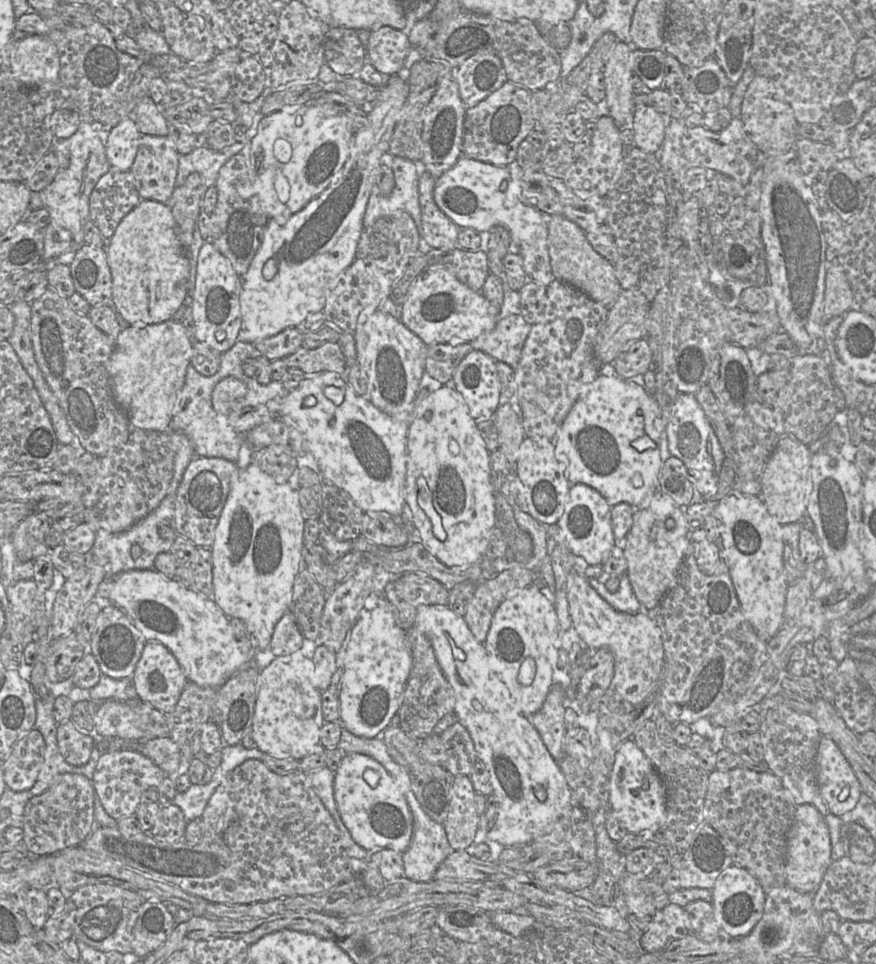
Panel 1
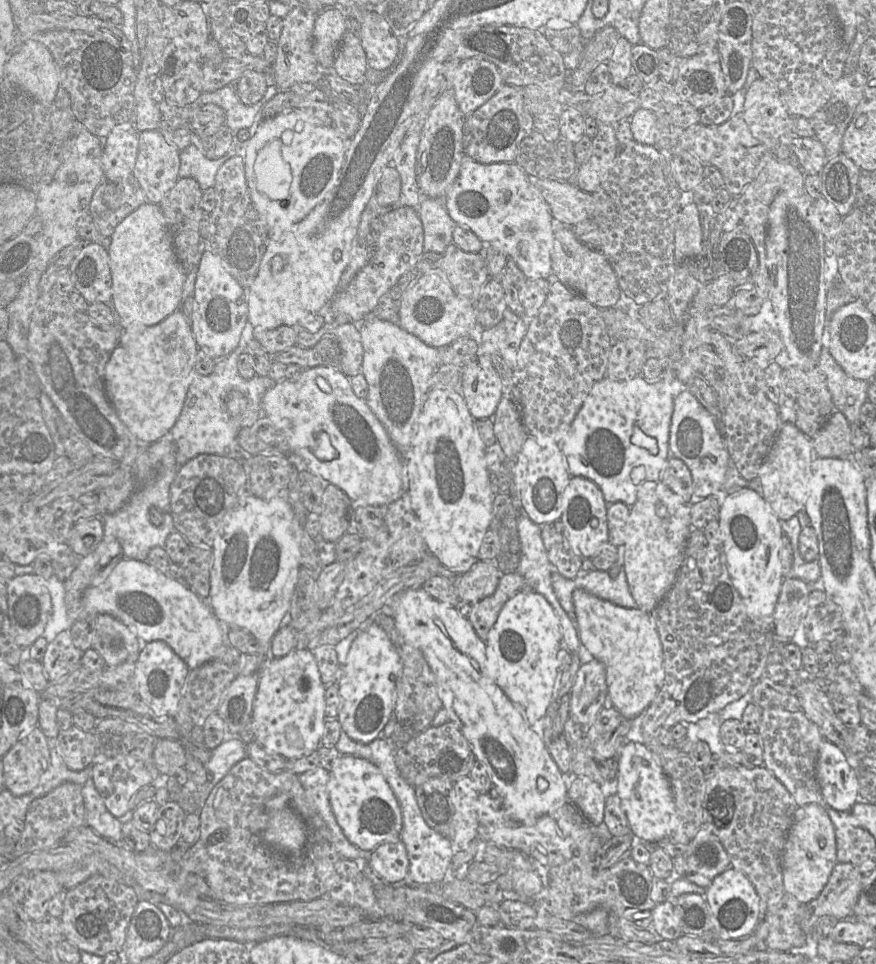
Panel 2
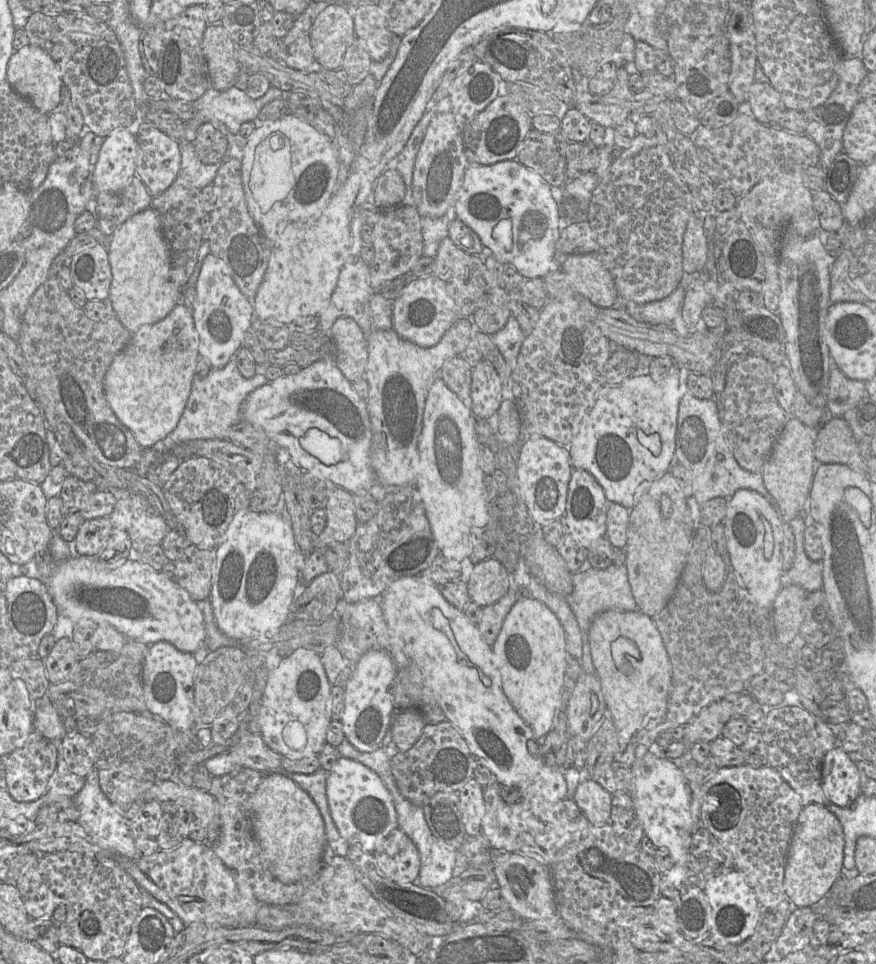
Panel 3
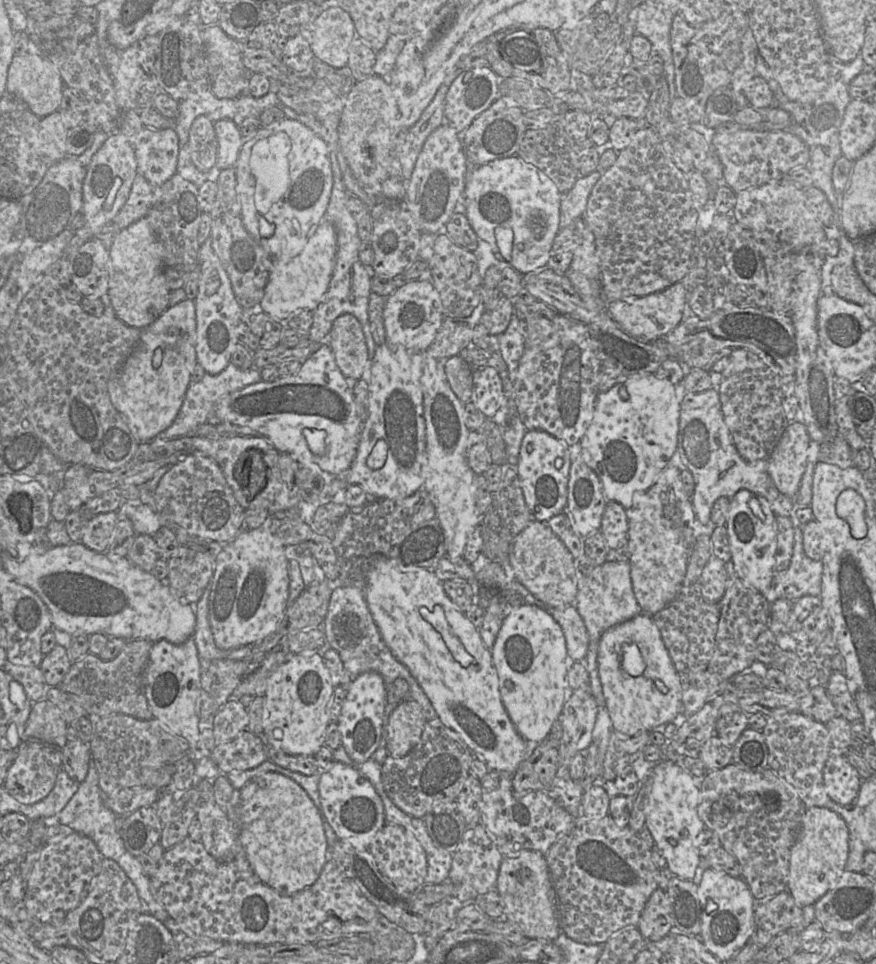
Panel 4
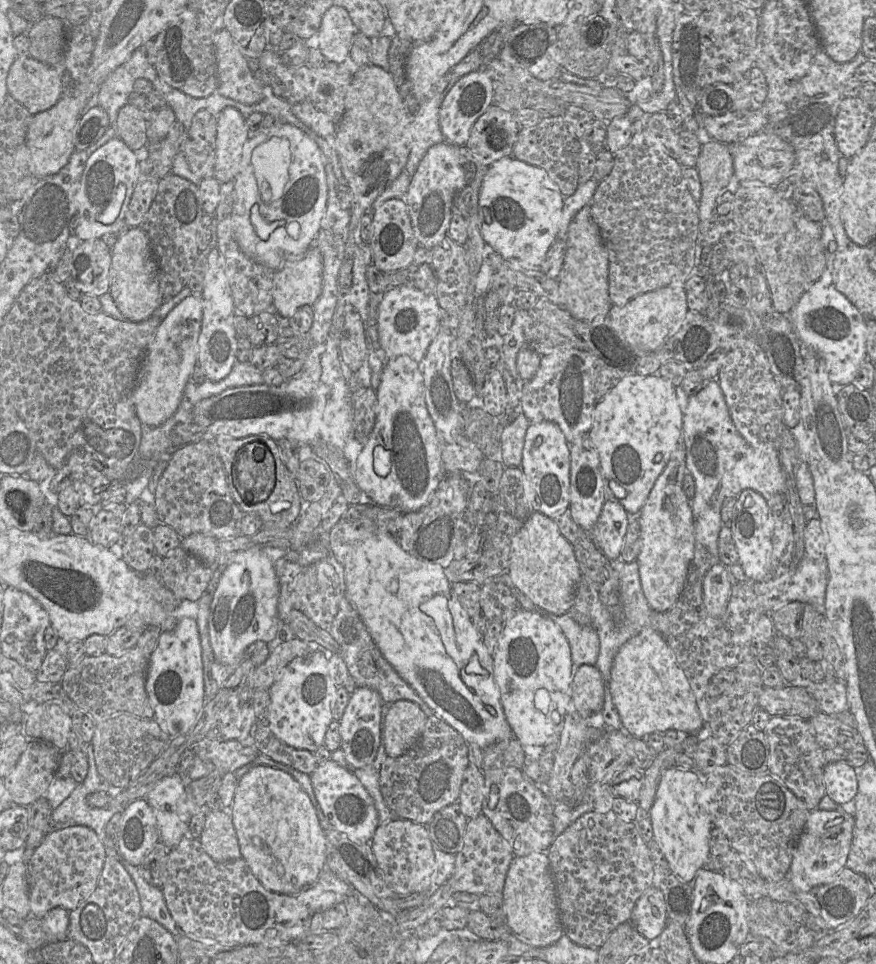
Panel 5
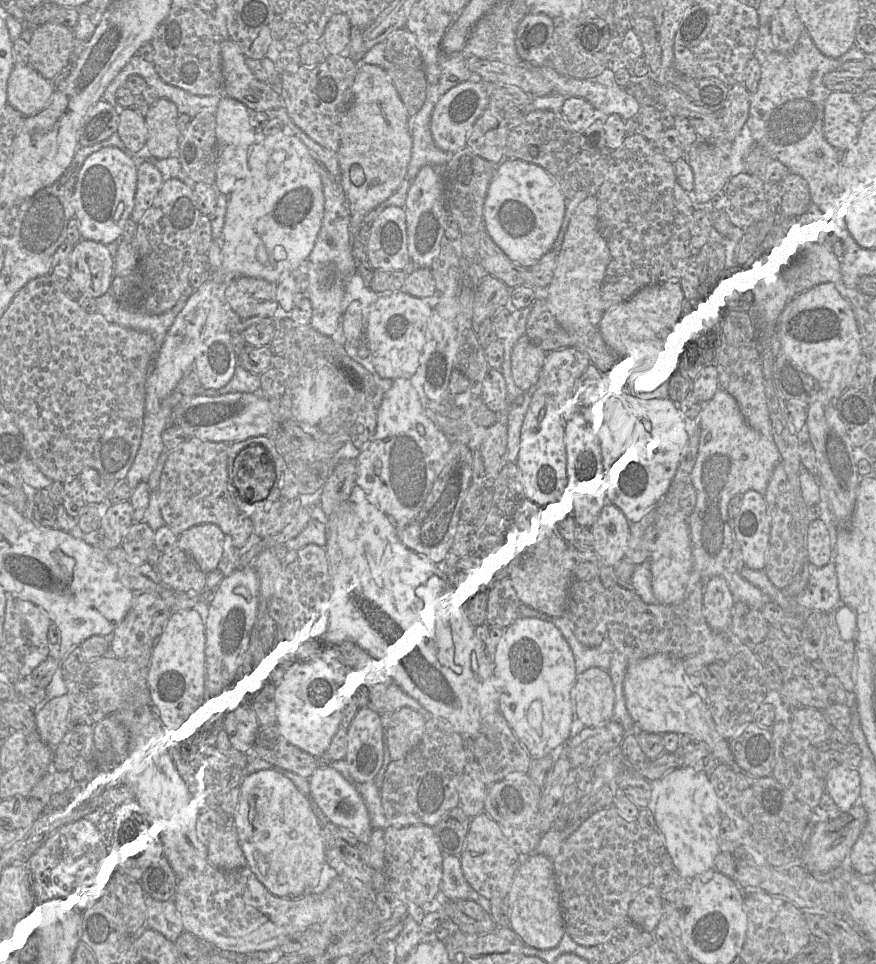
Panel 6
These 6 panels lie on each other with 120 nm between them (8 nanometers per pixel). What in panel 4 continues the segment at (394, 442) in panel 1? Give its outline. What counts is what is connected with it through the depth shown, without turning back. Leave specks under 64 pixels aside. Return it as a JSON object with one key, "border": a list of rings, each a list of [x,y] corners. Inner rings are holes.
{"border":[[[320,342],[321,345],[318,348],[316,352],[314,352],[310,357],[308,357],[301,365],[301,368],[298,370],[298,372],[294,375],[290,376],[282,376],[278,378],[275,381],[267,382],[264,380],[261,380],[255,384],[249,385],[241,390],[235,391],[227,396],[225,396],[217,405],[215,413],[214,413],[214,419],[217,420],[220,425],[222,425],[225,428],[225,435],[221,436],[254,436],[254,437],[260,437],[273,445],[276,449],[280,451],[280,453],[287,453],[294,459],[296,459],[300,464],[302,464],[307,469],[310,469],[312,472],[315,472],[319,475],[321,475],[324,479],[324,471],[331,473],[335,476],[338,476],[345,471],[348,470],[348,468],[351,466],[359,446],[359,442],[361,439],[361,433],[362,433],[362,427],[363,422],[360,419],[357,408],[354,400],[353,395],[353,389],[351,389],[347,383],[345,375],[341,372],[339,369],[336,360],[335,355],[328,344],[328,342]],[[306,430],[316,430],[323,432],[323,441],[325,450],[322,454],[316,454],[314,453],[308,443],[307,437],[306,437]]]}

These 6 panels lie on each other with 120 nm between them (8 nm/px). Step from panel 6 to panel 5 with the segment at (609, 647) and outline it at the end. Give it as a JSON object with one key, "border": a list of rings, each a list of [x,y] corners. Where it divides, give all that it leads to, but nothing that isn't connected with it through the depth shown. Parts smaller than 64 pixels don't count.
{"border":[[[570,613],[562,615],[546,614],[562,630],[571,648],[572,677],[583,664],[595,665],[600,650],[596,630],[589,625],[578,623]]]}

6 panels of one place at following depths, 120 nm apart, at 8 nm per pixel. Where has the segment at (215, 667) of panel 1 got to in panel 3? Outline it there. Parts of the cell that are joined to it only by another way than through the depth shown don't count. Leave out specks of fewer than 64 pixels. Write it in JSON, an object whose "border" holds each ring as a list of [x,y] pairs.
{"border":[[[133,548],[128,558],[114,561],[104,561],[97,556],[70,557],[55,564],[55,569],[46,586],[58,614],[70,618],[73,623],[80,620],[92,620],[97,625],[109,624],[122,633],[127,640],[147,645],[167,641],[178,650],[192,654],[200,647],[205,646],[204,616],[197,602],[175,581],[169,579],[161,571],[156,571],[148,564],[143,563],[140,560],[140,554],[134,553]]]}

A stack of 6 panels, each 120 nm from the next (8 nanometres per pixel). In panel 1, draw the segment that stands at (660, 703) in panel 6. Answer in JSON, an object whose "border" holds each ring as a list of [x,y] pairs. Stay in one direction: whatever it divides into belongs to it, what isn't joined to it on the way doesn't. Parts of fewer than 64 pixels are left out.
{"border":[[[578,573],[568,578],[567,601],[575,636],[589,649],[606,648],[614,657],[614,676],[610,689],[626,705],[637,706],[642,703],[655,685],[661,685],[664,648],[656,622],[641,612],[615,610],[593,589],[588,579]]]}

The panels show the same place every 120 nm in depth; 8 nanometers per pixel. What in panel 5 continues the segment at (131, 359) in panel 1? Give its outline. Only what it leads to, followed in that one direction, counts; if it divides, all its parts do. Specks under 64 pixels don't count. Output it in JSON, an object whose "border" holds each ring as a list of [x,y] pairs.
{"border":[[[190,294],[161,321],[144,356],[132,402],[142,425],[158,426],[177,410],[184,389],[198,364],[199,335],[203,318],[201,294]]]}

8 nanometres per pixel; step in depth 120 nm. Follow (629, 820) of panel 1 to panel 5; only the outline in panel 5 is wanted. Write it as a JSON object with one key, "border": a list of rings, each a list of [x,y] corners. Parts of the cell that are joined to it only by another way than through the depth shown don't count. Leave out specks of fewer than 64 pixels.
{"border":[[[669,767],[662,774],[649,811],[654,839],[663,851],[671,873],[683,882],[692,882],[710,856],[709,839],[714,827],[710,814],[710,791],[694,769]]]}

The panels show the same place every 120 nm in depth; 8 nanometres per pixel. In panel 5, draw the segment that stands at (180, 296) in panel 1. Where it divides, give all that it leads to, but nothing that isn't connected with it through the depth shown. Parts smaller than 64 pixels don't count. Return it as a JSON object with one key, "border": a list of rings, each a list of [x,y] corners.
{"border":[[[132,227],[117,240],[111,249],[109,293],[121,314],[130,321],[143,321],[164,302],[157,280],[155,262],[147,234],[141,227]]]}

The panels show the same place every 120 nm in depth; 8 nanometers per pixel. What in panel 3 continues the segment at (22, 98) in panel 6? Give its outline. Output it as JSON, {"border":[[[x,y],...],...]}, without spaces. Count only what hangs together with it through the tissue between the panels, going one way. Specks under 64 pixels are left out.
{"border":[[[29,44],[14,51],[8,63],[7,82],[18,95],[28,100],[38,111],[49,115],[60,109],[63,85],[61,73],[56,63],[42,48]]]}

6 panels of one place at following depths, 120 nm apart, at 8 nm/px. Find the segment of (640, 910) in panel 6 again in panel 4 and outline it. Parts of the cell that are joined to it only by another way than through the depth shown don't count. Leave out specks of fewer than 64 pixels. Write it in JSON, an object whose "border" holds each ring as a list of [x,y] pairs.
{"border":[[[657,888],[641,913],[637,928],[646,941],[658,941],[671,932],[673,918],[667,893]]]}

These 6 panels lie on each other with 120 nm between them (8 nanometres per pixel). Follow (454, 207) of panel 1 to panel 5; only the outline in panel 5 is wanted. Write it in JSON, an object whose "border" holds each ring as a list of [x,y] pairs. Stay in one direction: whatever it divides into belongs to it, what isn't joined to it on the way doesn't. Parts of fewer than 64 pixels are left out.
{"border":[[[513,156],[504,157],[487,168],[480,188],[479,216],[482,238],[503,258],[516,261],[525,269],[539,270],[549,248],[558,237],[564,199],[557,185],[543,168]]]}

